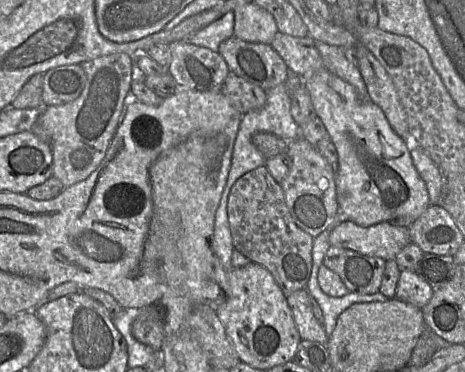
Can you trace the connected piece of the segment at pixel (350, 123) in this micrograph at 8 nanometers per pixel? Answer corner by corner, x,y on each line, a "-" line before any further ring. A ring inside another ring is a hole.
327,68
301,79
310,95
314,113
323,122
337,151
336,195
343,219
362,227
385,221
402,227
411,226
432,203
426,184
414,167
408,141
395,133
379,106
368,97
361,96
354,86

